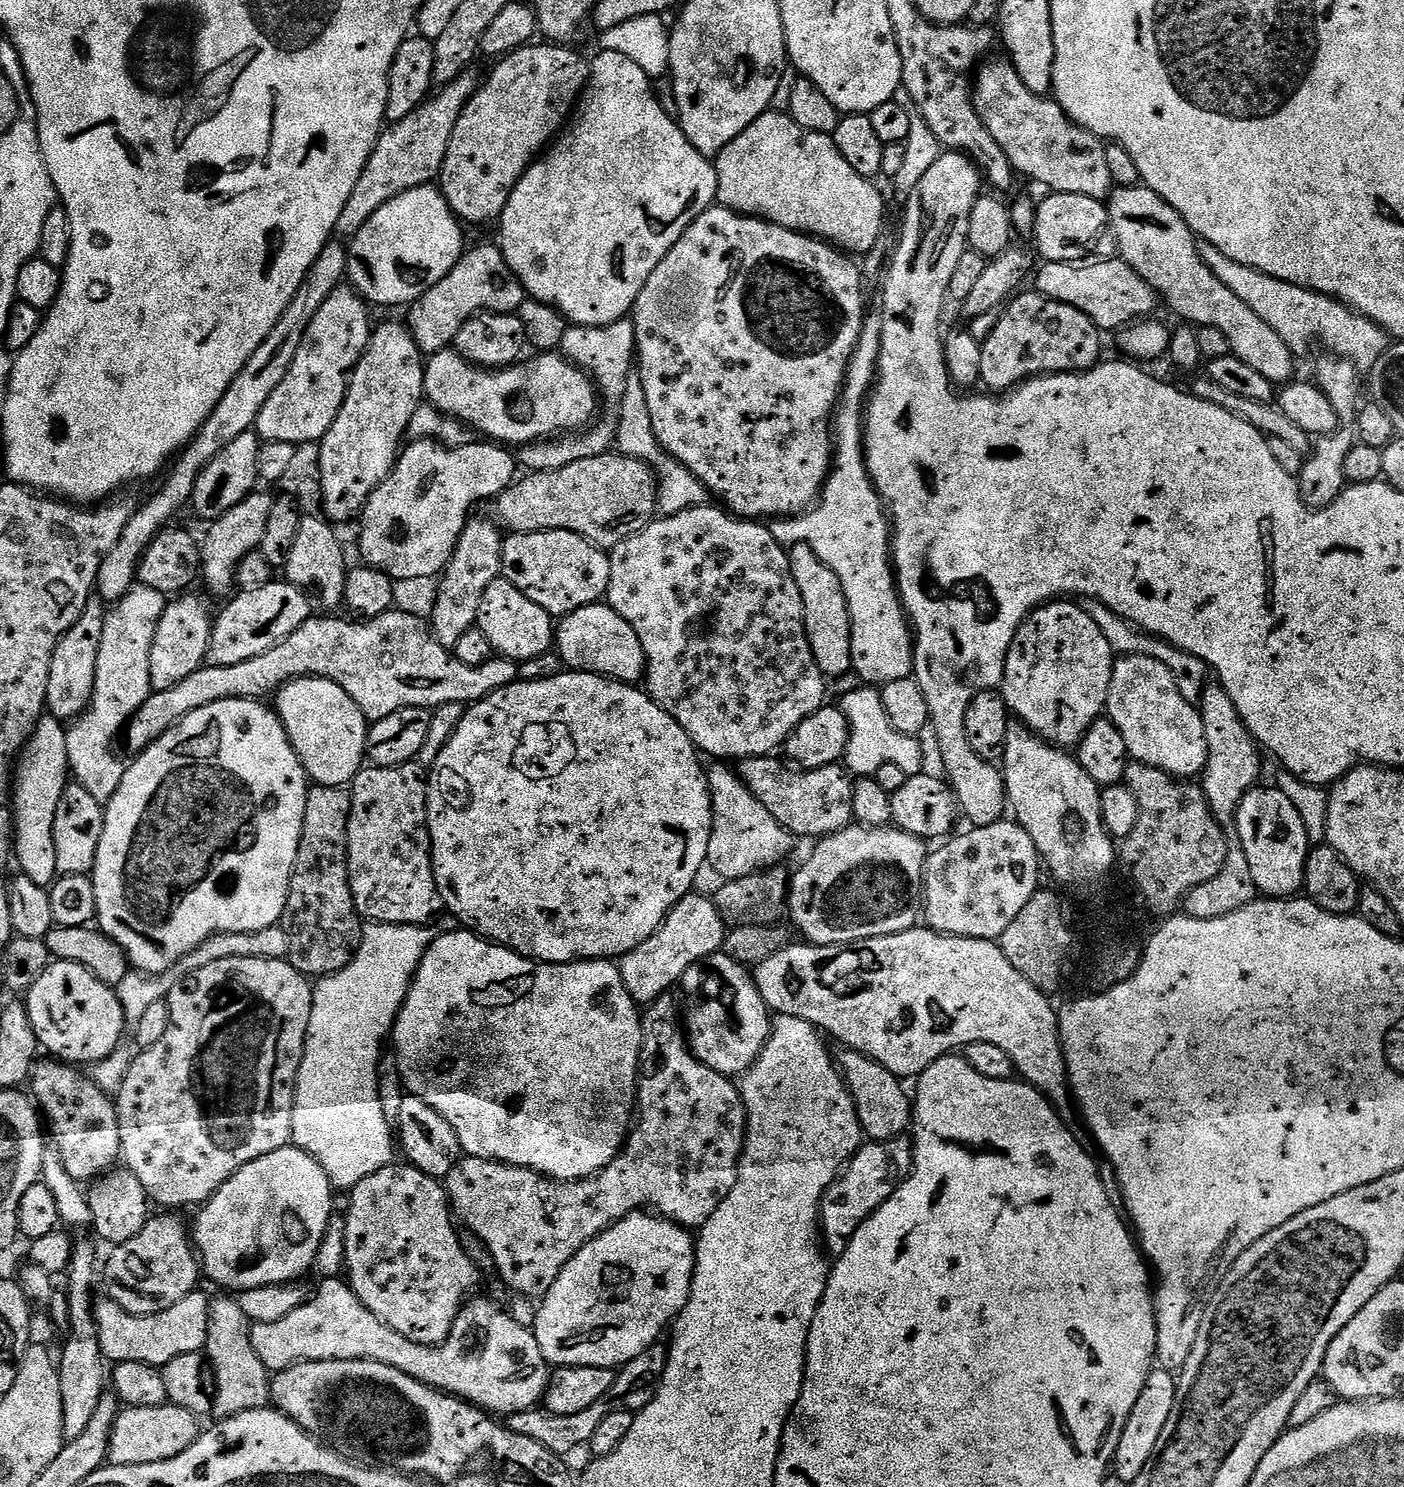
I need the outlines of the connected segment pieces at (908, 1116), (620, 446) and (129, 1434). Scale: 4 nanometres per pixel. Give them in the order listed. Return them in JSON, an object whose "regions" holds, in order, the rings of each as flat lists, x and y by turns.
{"regions":[[[851,1050,841,1051,841,1056,838,1056,838,1067,844,1077,844,1083,848,1085,848,1092,852,1095,853,1102,856,1103,856,1113,858,1114,858,1118,860,1119,860,1124,864,1127,864,1135,867,1137,869,1141,874,1140,894,1140,897,1136,903,1136,905,1133,911,1129,912,1126,912,1105,913,1101,910,1099,910,1092,903,1088,901,1077,895,1076,894,1074,890,1074,890,1070,886,1070,886,1066,882,1066,878,1062,874,1062,868,1056,863,1056,861,1052,854,1052]],[[639,378,629,379,624,397,618,402,620,416,616,420,616,438,614,448,619,455,638,458,646,462,656,475,656,510,660,516,682,514,687,508,702,508,709,503,708,487,699,480,686,466,682,466,673,456,667,456,656,442,654,422,650,422,650,406,646,406,646,390,642,390]],[[166,1403,153,1408,125,1407,116,1419,110,1434,108,1464,118,1466,146,1466,150,1462,166,1462,178,1458,199,1438,201,1421,190,1410,182,1410,177,1404]]]}

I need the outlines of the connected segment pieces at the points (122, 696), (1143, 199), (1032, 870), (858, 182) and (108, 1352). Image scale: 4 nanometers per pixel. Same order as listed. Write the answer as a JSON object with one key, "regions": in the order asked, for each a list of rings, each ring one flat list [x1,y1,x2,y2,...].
{"regions":[[[133,586,111,607,105,615,104,629,102,630,102,646,98,650,98,670,94,678,94,694,88,703,87,712,71,721,66,738,66,750,68,751,68,766,75,783,81,784,89,791,98,802,107,805,109,800,118,794,118,786,122,786,125,761,120,761,112,753,112,747,116,744,116,735,127,729,128,721,132,715,140,709,149,696,152,695,152,683,150,682,150,646,154,642,154,634,158,630,158,622,162,618,166,607,166,598,158,590,150,590,143,586]],[[1147,186,1116,188,1106,203,1116,235,1119,259,1125,260,1135,272,1146,278,1148,285,1162,301,1163,307,1165,304,1174,315,1184,319,1181,321,1196,328,1214,326,1214,330,1222,330,1222,334,1226,334,1230,341,1232,355,1246,362,1246,366,1258,370,1258,374,1262,374,1262,378,1266,378,1273,386,1283,386,1293,379,1292,349,1286,342,1282,342,1282,338,1278,338,1274,330,1270,330,1270,326,1266,326,1266,322,1262,322,1262,318,1258,318,1258,314,1254,314,1254,310,1250,310,1250,306,1246,306,1246,302,1242,302,1242,298,1238,298,1238,294,1234,294,1234,290,1226,290,1226,286,1222,286,1222,282,1214,278,1210,266,1206,266,1206,262,1200,256,1196,233,1190,230,1190,226,1178,214,1178,210,1171,208,1153,188]],[[1005,818,994,822,990,826,982,826,981,828,969,827,968,832,953,835,951,838,945,839,939,845,937,850,929,851,928,861,924,867,924,907,922,909,923,919,926,921,927,927,933,932,943,932,950,936,965,936,966,938,978,938,979,940,995,940,999,941,1000,935,1006,930,1006,926,1010,926,1010,922,1014,922,1014,918,1018,918,1018,914,1022,914,1022,906,1026,906,1026,902,1030,902,1030,898,1034,898,1034,894,1041,887,1040,884,1040,868,1042,872,1042,861,1040,852,1034,846,1034,838,1030,838,1030,834,1026,834,1026,830,1022,825,1017,824,1015,819]],[[769,110,750,122,738,138,716,153,714,167,719,207,767,220,769,224,789,228,792,232,803,232,805,236,815,236,848,254,867,254,885,235,884,196,875,188,877,185,862,178,862,174,838,154,838,146,831,136,802,130,798,122,783,112]],[[195,1290,184,1300,152,1316,135,1316,128,1313,111,1298,97,1299,96,1325,100,1331,100,1345,105,1361,113,1365,136,1362,161,1369,178,1354,204,1352,208,1342,209,1297]]]}

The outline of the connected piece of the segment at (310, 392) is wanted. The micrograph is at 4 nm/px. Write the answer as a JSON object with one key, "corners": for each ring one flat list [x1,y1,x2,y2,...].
{"corners":[[341,286,322,302,298,354,294,357,294,366,290,374,282,378,282,386,270,394,262,414,258,414,254,429,261,441,290,442,303,446,313,440,319,442,330,430,338,410,348,393,348,381,374,331,370,305,355,288]]}

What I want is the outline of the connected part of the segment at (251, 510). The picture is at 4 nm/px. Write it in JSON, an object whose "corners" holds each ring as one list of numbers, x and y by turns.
{"corners":[[263,490,254,491,245,500,238,502,234,510,222,514,222,518,207,525,208,533,202,536,202,584,214,595,227,597,237,587,236,571,240,568,240,561,259,549,262,534,266,534,272,502,273,497,267,496]]}

